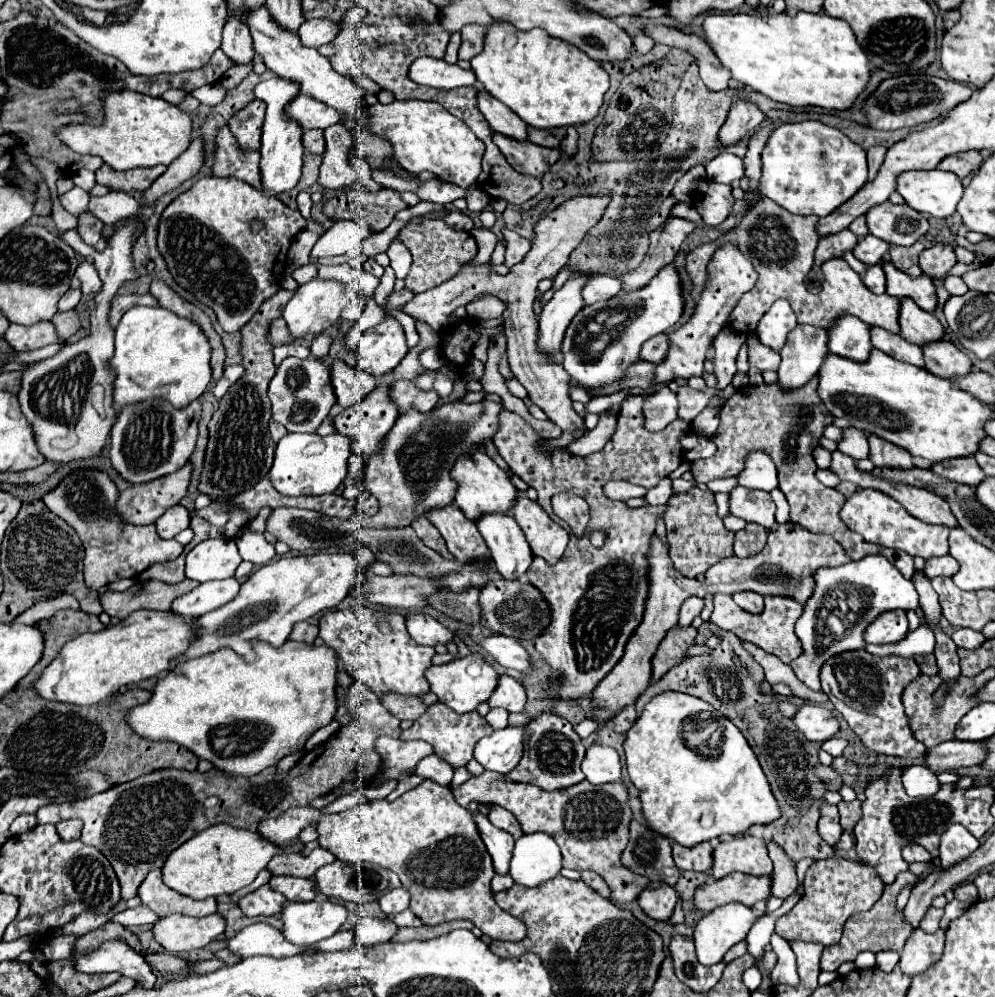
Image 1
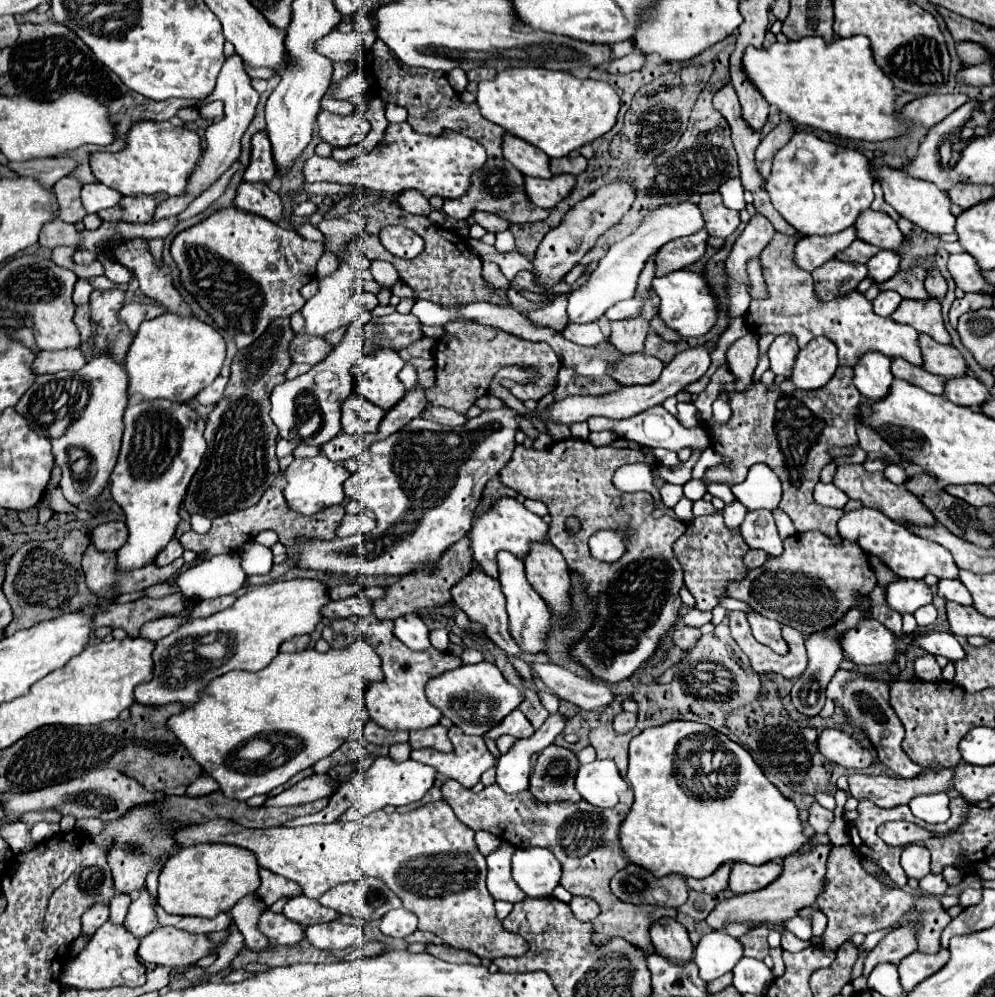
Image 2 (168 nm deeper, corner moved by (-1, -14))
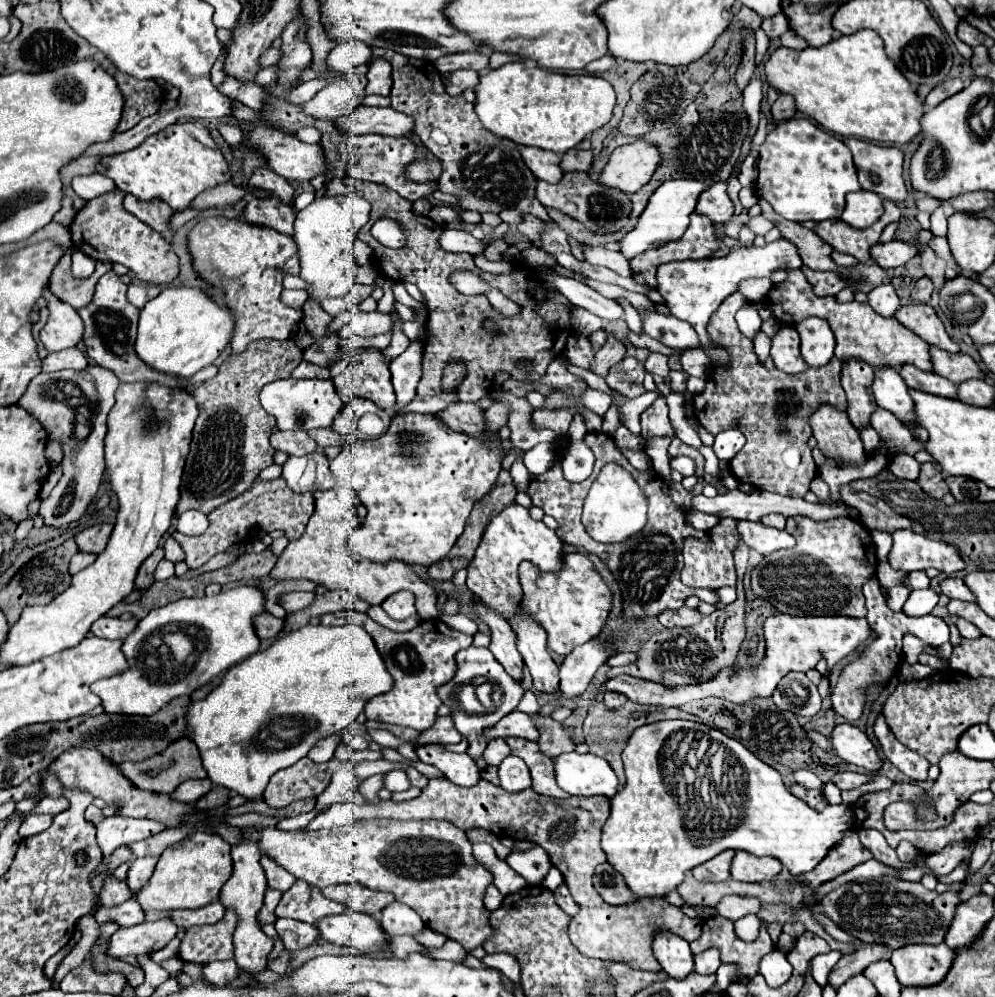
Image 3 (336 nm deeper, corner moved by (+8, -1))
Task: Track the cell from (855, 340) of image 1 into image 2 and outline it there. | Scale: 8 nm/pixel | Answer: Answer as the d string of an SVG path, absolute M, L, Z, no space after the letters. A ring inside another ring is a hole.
M869 352L869 356L861 356L855 372L855 386L857 390L871 400L881 400L889 394L893 374L891 374L891 360L885 356L877 356L877 352Z

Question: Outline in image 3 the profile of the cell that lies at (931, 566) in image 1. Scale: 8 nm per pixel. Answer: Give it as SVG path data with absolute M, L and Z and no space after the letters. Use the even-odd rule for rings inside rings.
M946 577L940 581L940 591L950 597L950 599L960 599L960 601L974 601L974 595L968 591L964 581L960 577Z

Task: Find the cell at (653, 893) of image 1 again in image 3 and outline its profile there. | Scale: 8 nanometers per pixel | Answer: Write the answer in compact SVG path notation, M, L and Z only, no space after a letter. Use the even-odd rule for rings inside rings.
M664 929L656 931L652 949L654 949L656 961L664 971L668 971L670 977L684 979L684 975L694 971L690 943L680 939L678 935L672 935L672 931L664 931Z

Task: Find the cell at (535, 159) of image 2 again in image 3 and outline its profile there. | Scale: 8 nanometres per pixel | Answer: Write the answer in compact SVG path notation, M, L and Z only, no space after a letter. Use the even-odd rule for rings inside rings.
M518 147L526 167L536 175L536 179L548 181L548 183L558 183L562 177L560 169L560 155L554 151L540 151L538 147Z

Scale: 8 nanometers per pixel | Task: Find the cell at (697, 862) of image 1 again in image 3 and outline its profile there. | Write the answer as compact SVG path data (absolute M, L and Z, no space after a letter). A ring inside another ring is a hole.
M722 851L714 859L698 865L692 869L694 879L698 881L726 881L730 877L730 861L734 857L734 851Z

